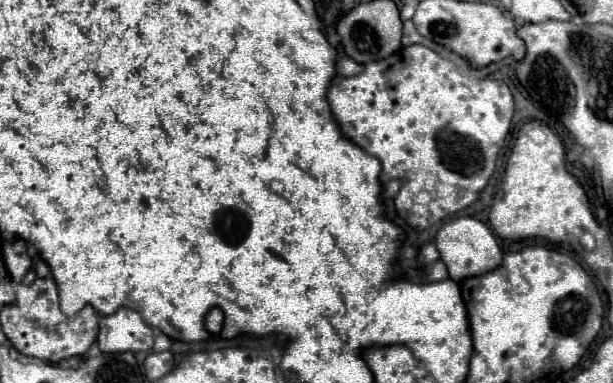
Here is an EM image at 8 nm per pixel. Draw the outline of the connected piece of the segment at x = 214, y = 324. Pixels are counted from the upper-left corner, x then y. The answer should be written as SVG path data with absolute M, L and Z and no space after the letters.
M213 308L209 314L207 314L207 320L205 320L205 328L217 336L221 332L221 324L223 324L223 312L219 308Z

